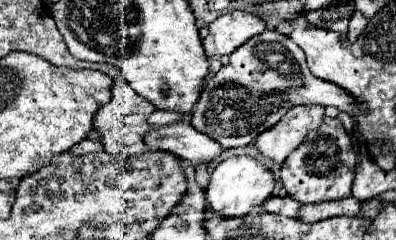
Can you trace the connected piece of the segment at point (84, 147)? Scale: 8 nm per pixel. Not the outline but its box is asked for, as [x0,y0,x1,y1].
[70,138,102,156]

